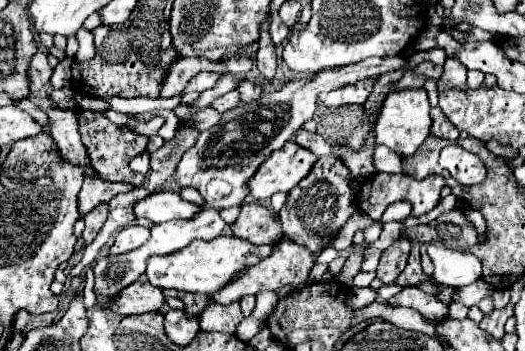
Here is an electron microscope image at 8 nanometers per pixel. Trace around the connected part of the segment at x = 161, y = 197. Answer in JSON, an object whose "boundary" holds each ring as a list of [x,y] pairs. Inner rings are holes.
{"boundary":[[[156,191],[134,203],[136,219],[150,219],[154,223],[170,219],[188,219],[198,211],[198,205],[180,199],[176,191]]]}

